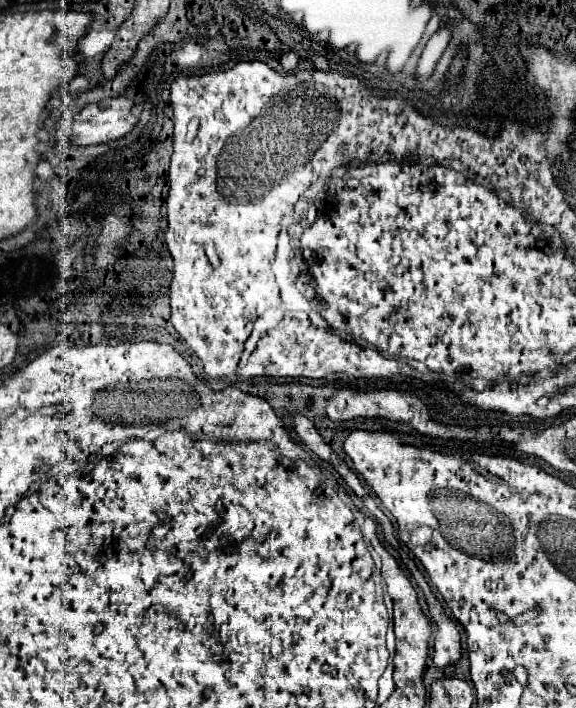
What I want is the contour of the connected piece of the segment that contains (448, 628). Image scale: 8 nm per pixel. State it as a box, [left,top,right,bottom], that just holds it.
[401,555,461,669]

